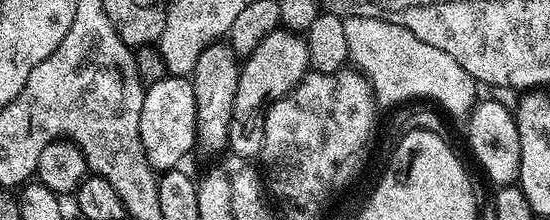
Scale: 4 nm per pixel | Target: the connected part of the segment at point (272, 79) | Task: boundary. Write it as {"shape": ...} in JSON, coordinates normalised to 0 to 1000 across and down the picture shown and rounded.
{"shape":[[[505,136],[485,155],[464,209],[455,255],[444,259],[435,336],[435,409],[427,409],[427,500],[420,500],[415,686],[431,709],[473,714],[482,605],[482,518],[491,473],[511,455],[542,368],[564,323],[562,250],[553,159]]]}

